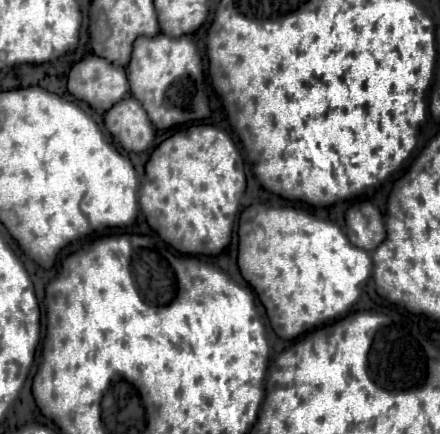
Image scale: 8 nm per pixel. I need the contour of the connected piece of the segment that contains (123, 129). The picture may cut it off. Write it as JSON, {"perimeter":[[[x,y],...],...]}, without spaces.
{"perimeter":[[[134,96],[116,102],[106,112],[104,124],[128,152],[144,152],[154,144],[154,126]]]}

